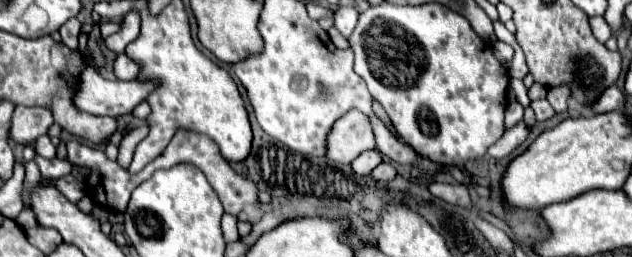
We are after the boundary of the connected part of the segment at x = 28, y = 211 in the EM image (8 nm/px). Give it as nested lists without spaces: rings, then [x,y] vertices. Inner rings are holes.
[[[26,205],[26,207],[22,209],[22,213],[18,215],[16,223],[18,223],[18,225],[20,225],[22,229],[30,229],[30,227],[38,227],[38,221],[36,221],[36,217],[34,217],[34,213],[32,213],[32,207],[30,207],[30,205]]]

